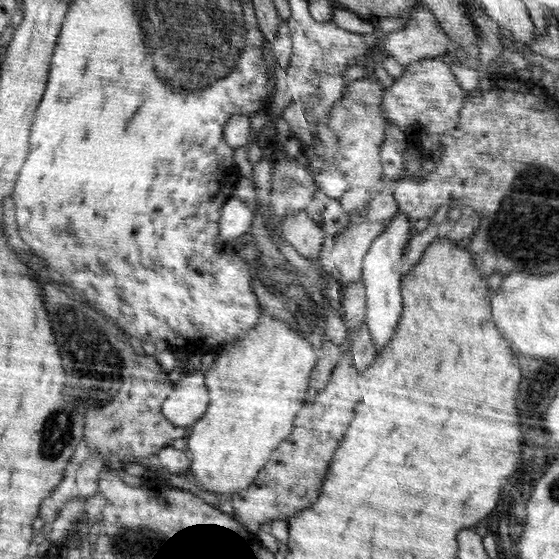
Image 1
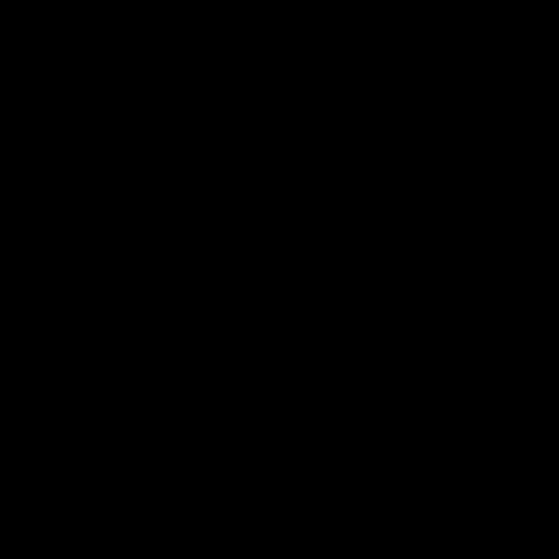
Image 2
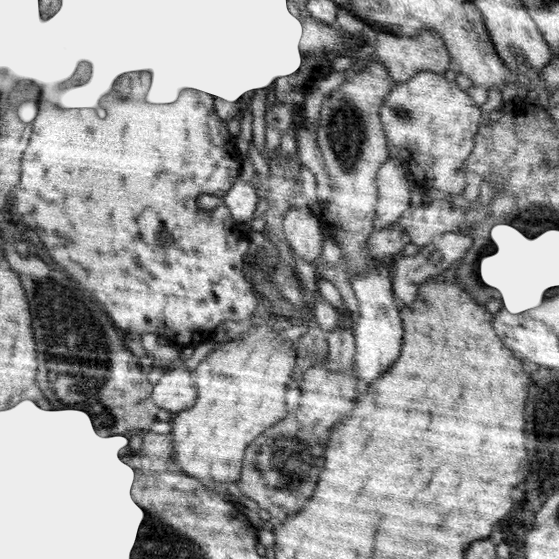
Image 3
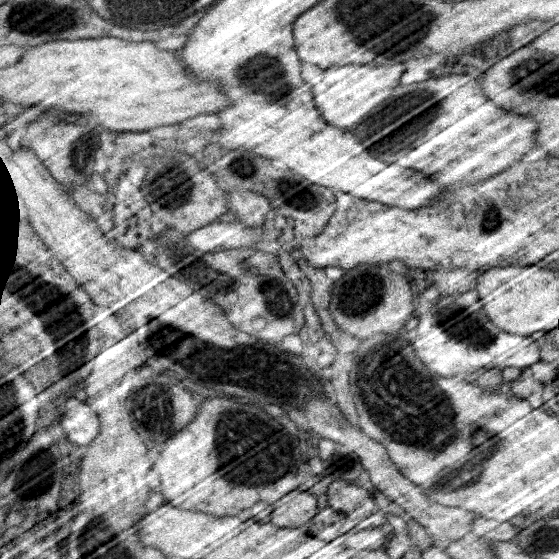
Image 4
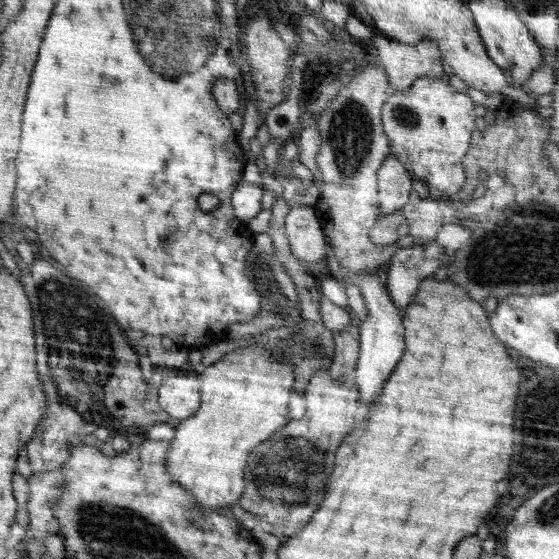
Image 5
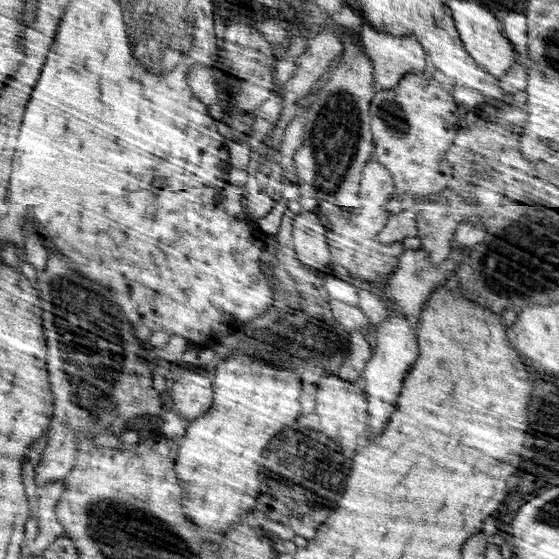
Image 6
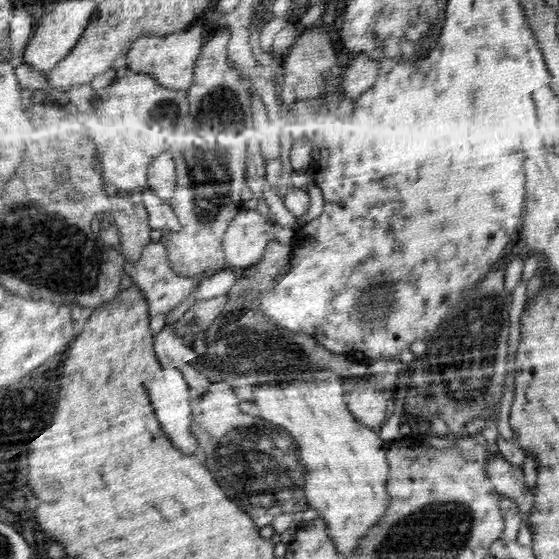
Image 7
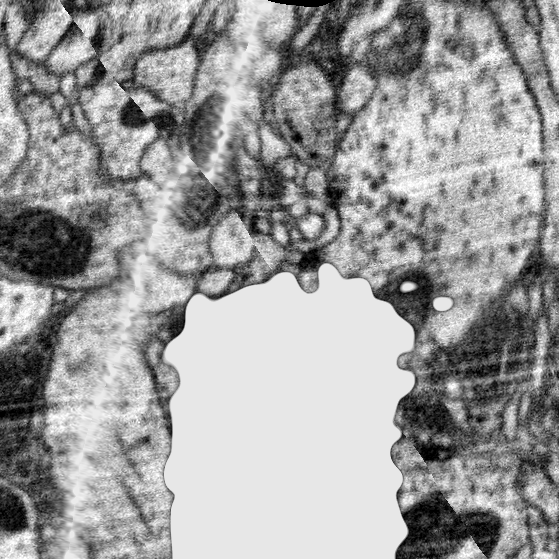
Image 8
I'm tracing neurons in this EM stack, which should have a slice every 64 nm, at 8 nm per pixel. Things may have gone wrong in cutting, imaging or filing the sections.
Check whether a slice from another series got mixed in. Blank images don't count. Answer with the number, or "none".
4

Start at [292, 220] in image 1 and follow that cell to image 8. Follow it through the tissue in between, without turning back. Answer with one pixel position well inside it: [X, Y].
[235, 238]

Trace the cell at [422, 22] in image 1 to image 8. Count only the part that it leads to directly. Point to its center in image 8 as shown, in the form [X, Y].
[169, 73]

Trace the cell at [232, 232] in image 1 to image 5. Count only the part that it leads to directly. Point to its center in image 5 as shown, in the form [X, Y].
[247, 200]

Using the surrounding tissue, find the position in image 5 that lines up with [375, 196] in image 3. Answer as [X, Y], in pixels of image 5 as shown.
[374, 190]

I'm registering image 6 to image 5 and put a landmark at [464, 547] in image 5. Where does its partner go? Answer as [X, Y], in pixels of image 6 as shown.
[473, 544]

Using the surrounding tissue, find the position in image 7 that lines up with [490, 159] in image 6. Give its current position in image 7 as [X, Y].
[52, 154]

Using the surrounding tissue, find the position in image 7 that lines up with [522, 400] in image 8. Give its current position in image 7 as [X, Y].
[495, 394]

